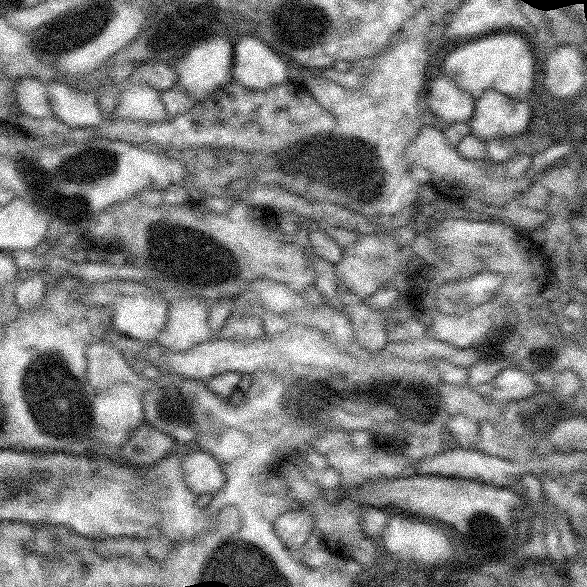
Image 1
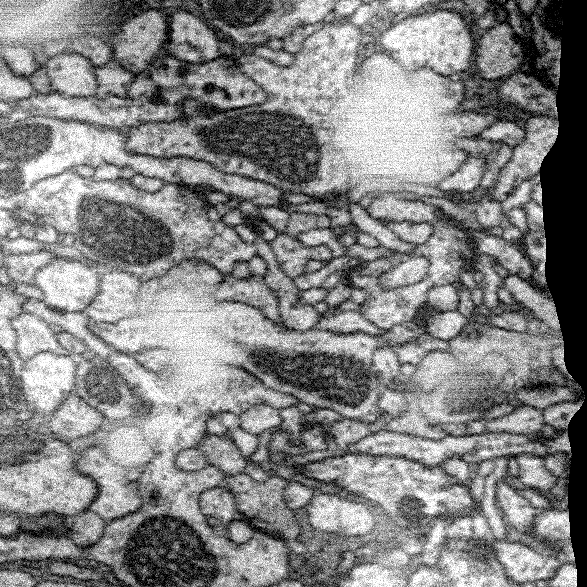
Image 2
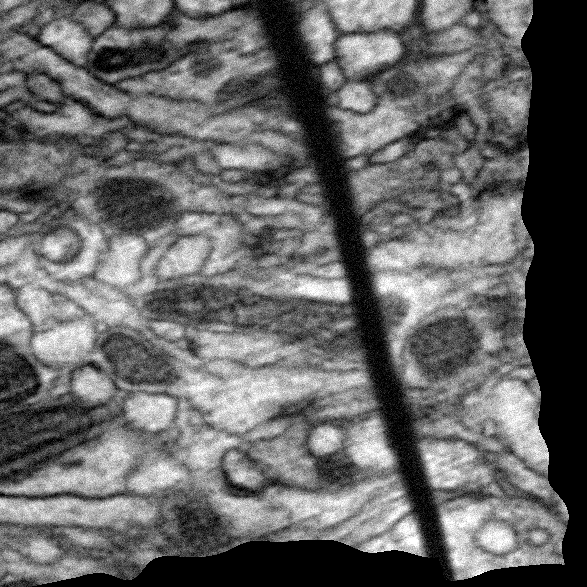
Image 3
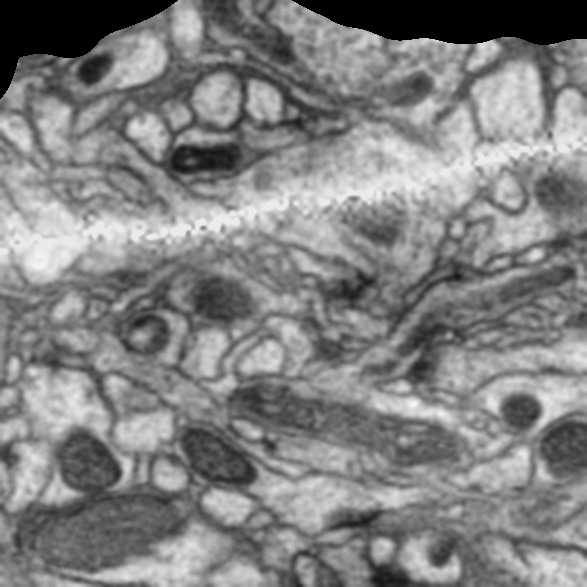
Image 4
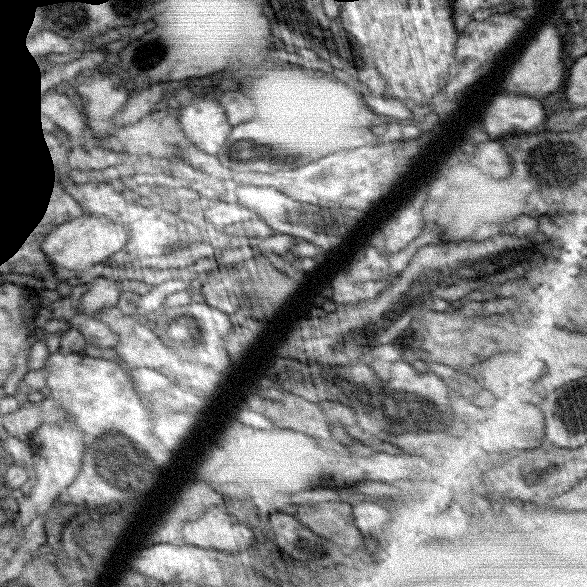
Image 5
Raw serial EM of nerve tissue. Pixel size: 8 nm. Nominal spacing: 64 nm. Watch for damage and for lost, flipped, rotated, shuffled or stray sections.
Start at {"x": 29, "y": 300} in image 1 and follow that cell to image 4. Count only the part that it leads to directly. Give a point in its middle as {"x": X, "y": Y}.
{"x": 69, "y": 311}

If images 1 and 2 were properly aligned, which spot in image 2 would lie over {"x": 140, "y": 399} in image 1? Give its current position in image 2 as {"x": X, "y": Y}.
{"x": 69, "y": 374}

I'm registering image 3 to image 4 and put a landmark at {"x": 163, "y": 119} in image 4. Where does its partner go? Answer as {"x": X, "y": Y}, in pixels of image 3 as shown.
{"x": 82, "y": 22}

